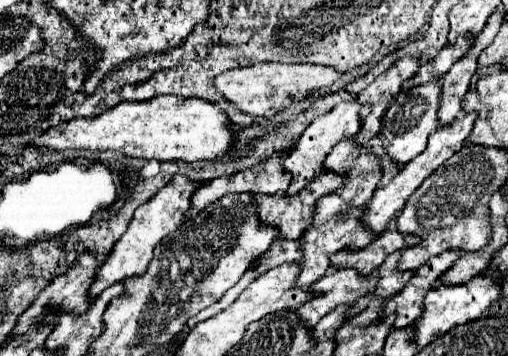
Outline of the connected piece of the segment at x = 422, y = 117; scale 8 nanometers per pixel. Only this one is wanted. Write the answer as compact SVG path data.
M439 81L423 83L423 85L417 85L411 89L403 89L399 93L397 101L385 113L383 127L381 127L383 145L385 145L387 153L391 155L391 159L395 159L399 165L403 165L403 163L411 161L413 157L417 157L419 153L423 153L423 149L427 147L427 137L433 131L437 131L439 99L441 99L441 83Z

